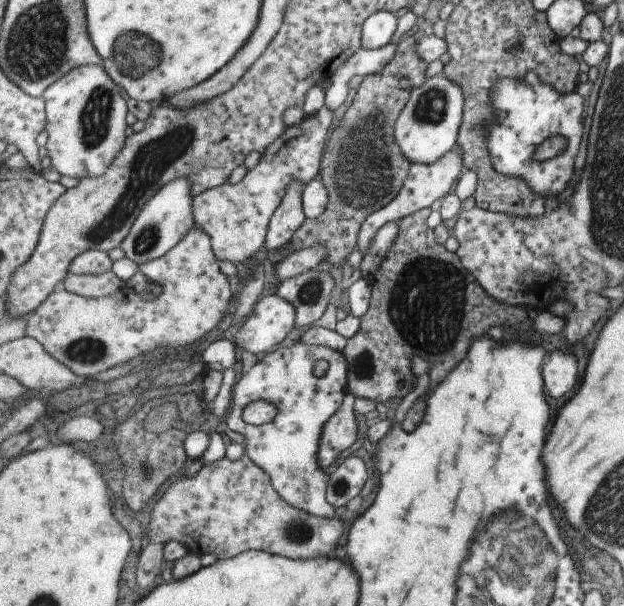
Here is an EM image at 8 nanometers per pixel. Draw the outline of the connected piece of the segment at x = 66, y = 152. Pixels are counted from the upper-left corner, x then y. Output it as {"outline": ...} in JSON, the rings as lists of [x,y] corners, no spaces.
{"outline":[[[84,65],[70,71],[64,78],[46,89],[43,97],[47,106],[47,142],[46,148],[52,167],[60,174],[75,179],[95,179],[106,174],[114,159],[125,147],[127,137],[126,116],[128,102],[120,94],[120,87],[102,65]]]}

